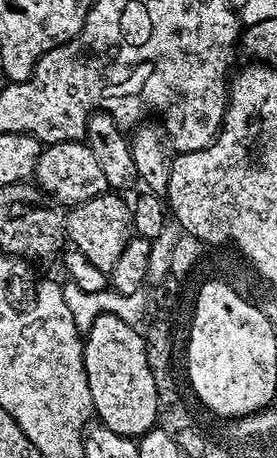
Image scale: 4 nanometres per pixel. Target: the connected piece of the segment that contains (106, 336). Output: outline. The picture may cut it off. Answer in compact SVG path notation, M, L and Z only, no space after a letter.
M98 315L86 331L84 366L90 383L92 407L99 424L123 437L139 439L157 428L158 391L154 375L147 362L145 334L131 321L118 319L118 315Z

